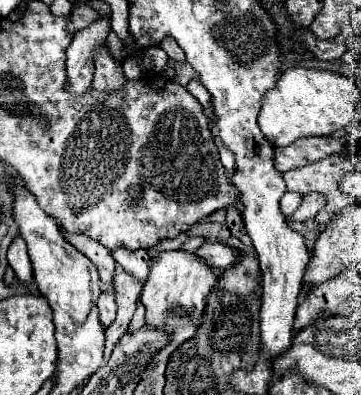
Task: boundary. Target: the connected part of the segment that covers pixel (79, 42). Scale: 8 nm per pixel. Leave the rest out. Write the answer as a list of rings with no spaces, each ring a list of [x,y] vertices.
[[[106,18],[98,20],[98,26],[82,30],[76,34],[66,50],[66,90],[74,96],[84,94],[92,82],[94,74],[94,42],[104,42],[110,32],[110,22]]]

